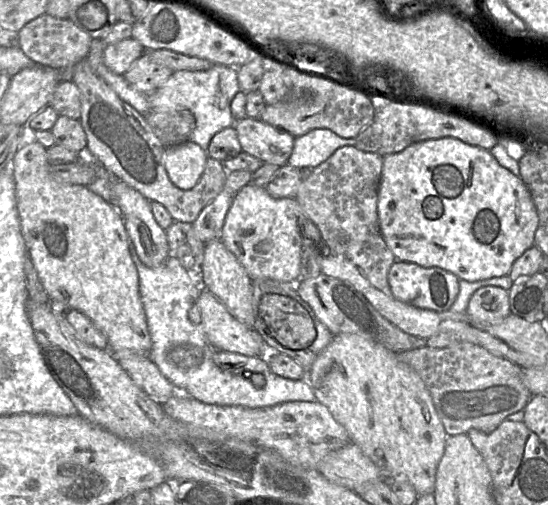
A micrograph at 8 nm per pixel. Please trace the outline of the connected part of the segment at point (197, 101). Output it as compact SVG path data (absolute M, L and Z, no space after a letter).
M92 39L86 60L95 74L101 77L115 93L139 113L146 116L150 111L169 112L188 109L196 120L196 127L189 140L208 151L209 144L216 133L234 126L231 102L240 91L236 68L214 64L205 71L175 71L157 90L144 94L134 89L124 75L111 72L104 64L103 51L108 44L103 39Z

